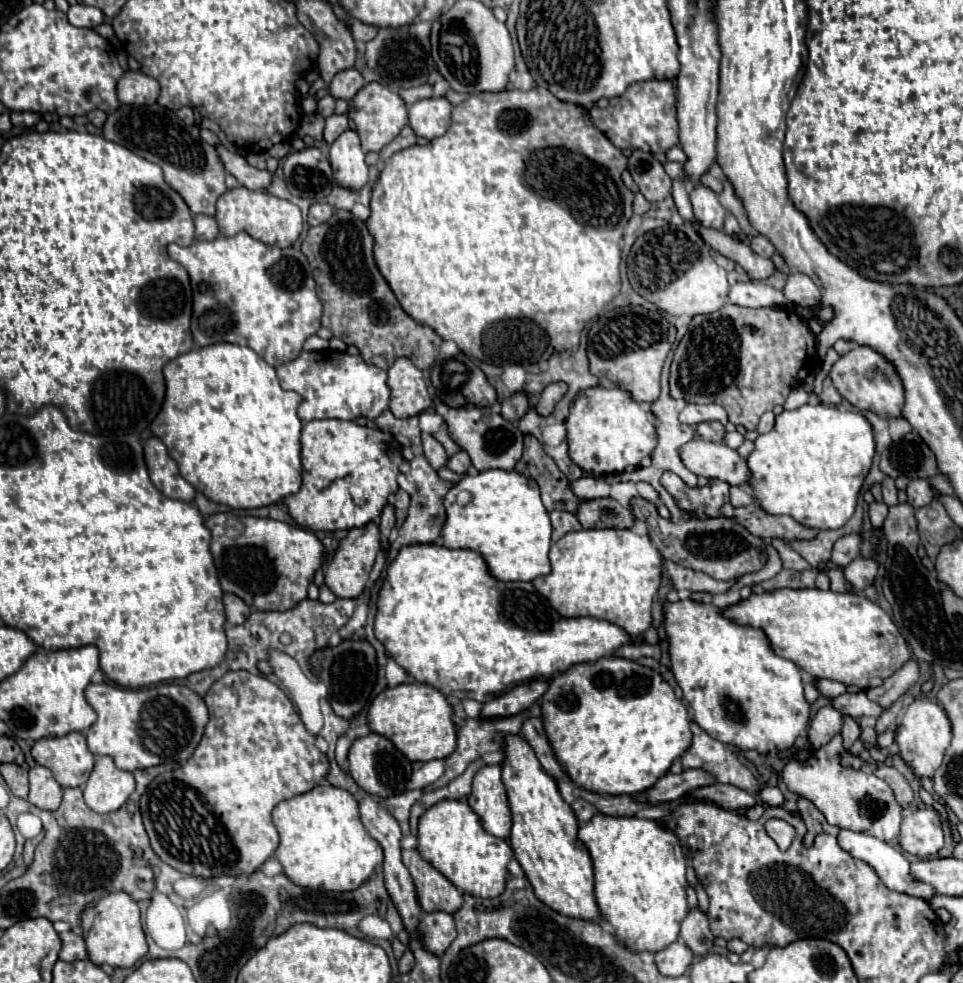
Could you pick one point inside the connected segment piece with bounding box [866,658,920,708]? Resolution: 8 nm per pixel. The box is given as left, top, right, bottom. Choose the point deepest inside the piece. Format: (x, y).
(897, 685)

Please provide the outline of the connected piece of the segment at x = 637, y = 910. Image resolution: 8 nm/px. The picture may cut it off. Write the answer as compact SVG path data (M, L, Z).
M596 814L580 826L578 838L588 848L594 864L594 896L602 918L618 932L618 940L634 952L658 952L678 940L680 922L688 914L686 904L686 856L678 838L662 828L656 820Z

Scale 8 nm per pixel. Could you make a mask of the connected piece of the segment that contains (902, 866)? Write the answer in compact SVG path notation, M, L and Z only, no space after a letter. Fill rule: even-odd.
M840 830L838 834L838 844L842 850L850 852L854 858L870 864L876 872L878 872L878 878L886 884L886 888L890 890L896 890L896 892L904 892L904 894L910 894L910 896L918 896L918 898L932 898L934 896L934 890L932 886L924 884L924 882L914 882L912 876L910 876L910 862L902 856L902 852L898 852L894 846L878 840L878 838L870 838L868 834L864 832L852 832L852 830Z

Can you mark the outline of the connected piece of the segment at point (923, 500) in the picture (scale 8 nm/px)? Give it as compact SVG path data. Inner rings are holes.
M910 480L906 486L906 494L908 494L908 502L914 508L922 508L934 500L928 480Z

